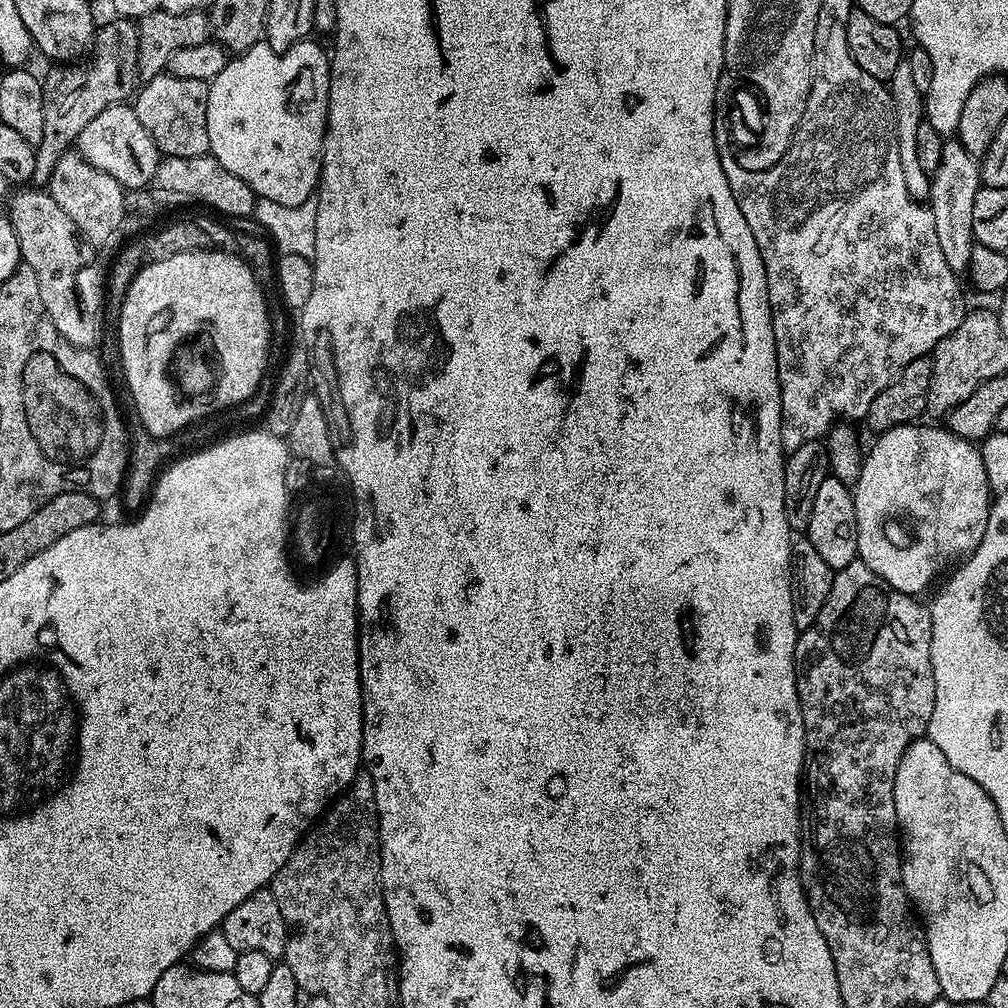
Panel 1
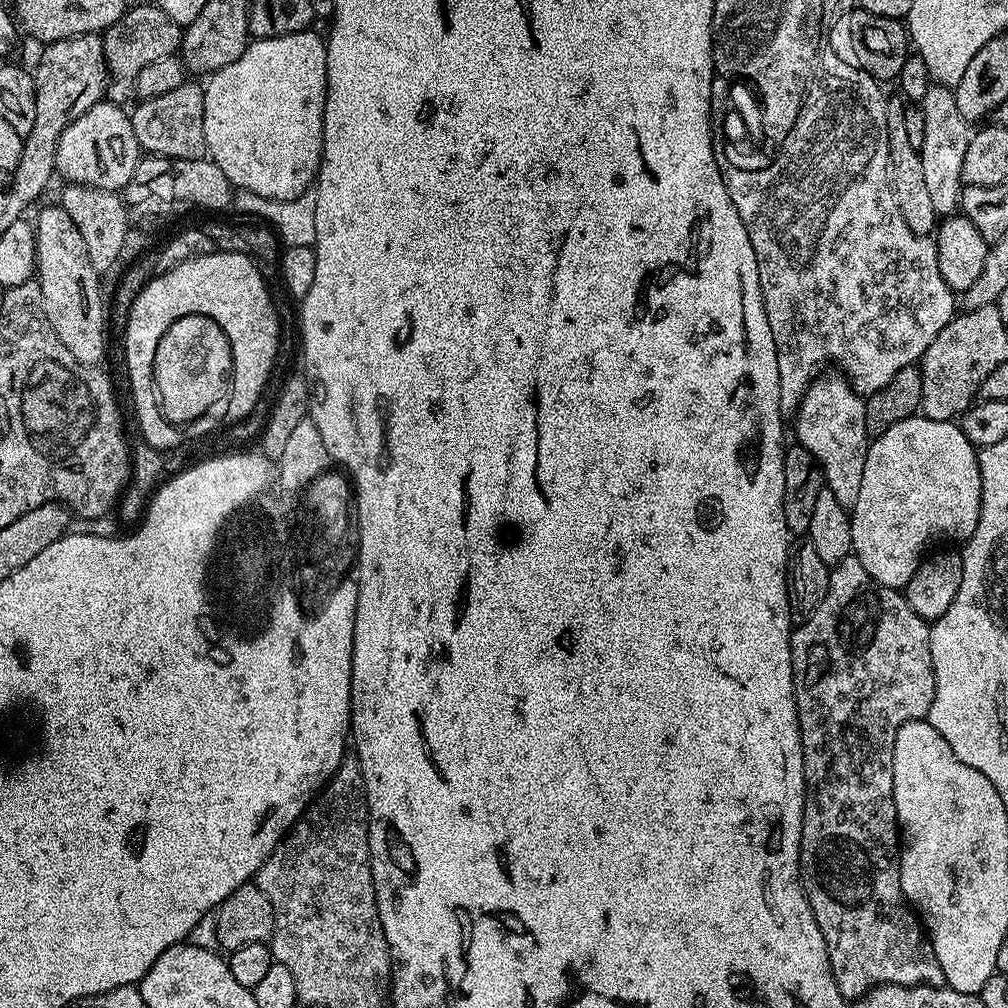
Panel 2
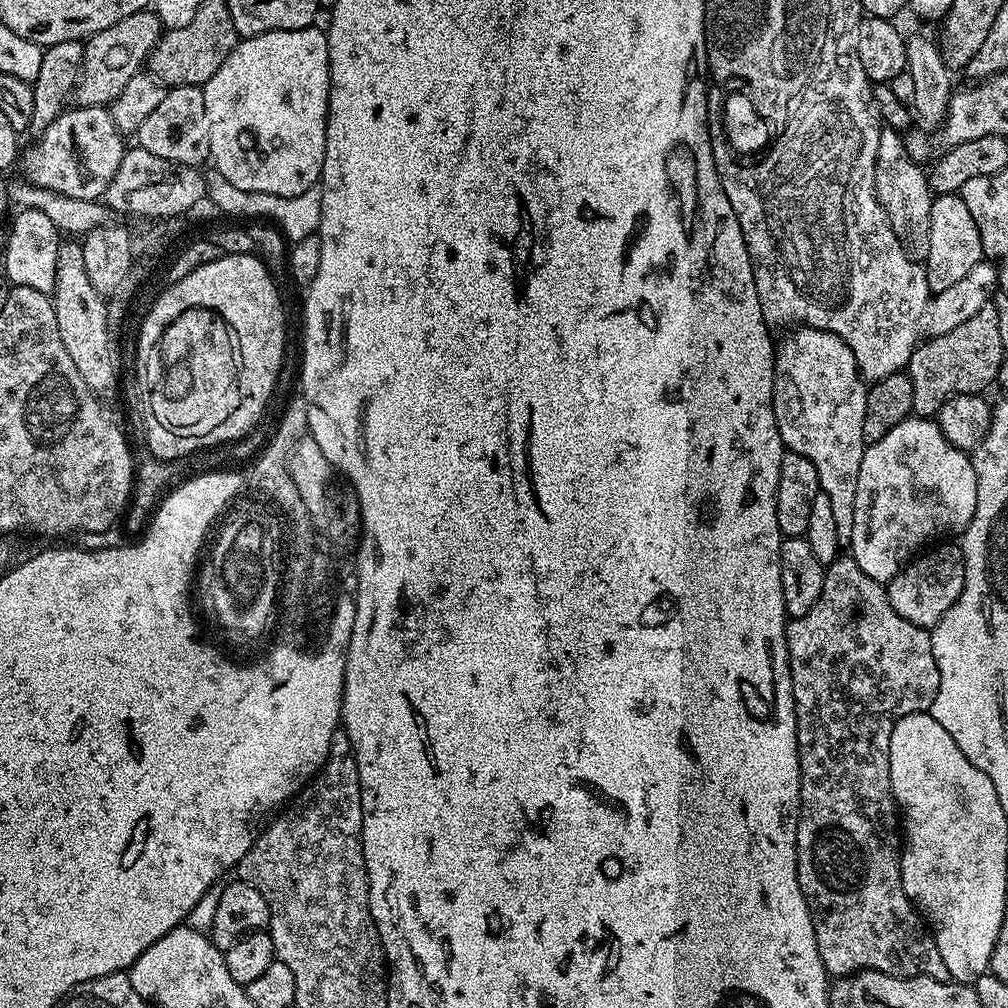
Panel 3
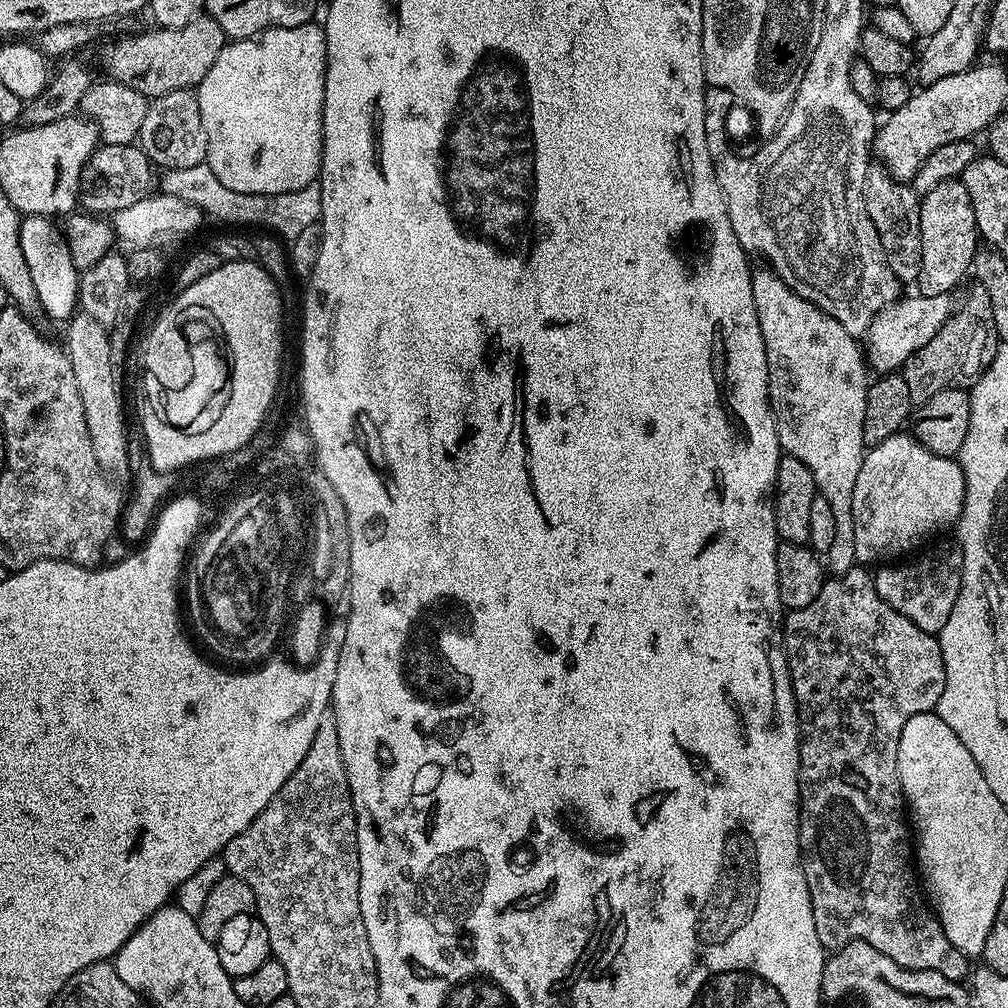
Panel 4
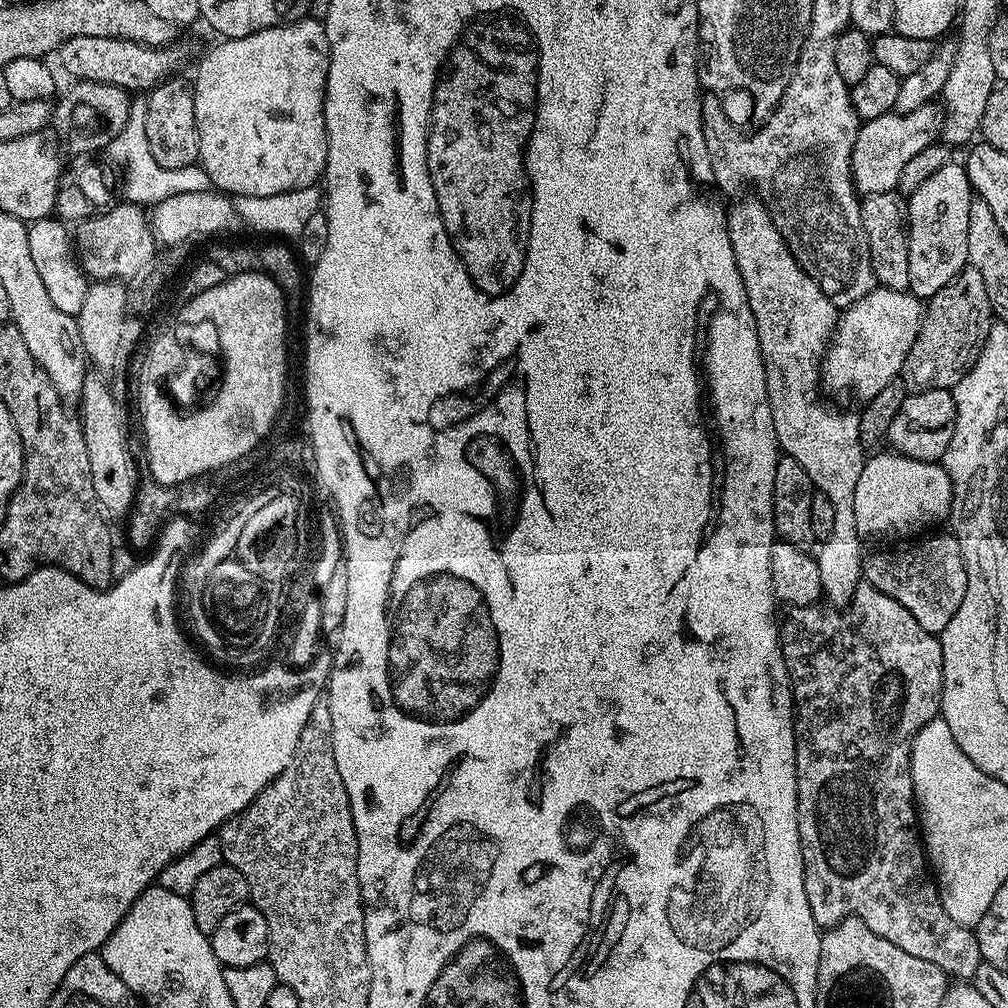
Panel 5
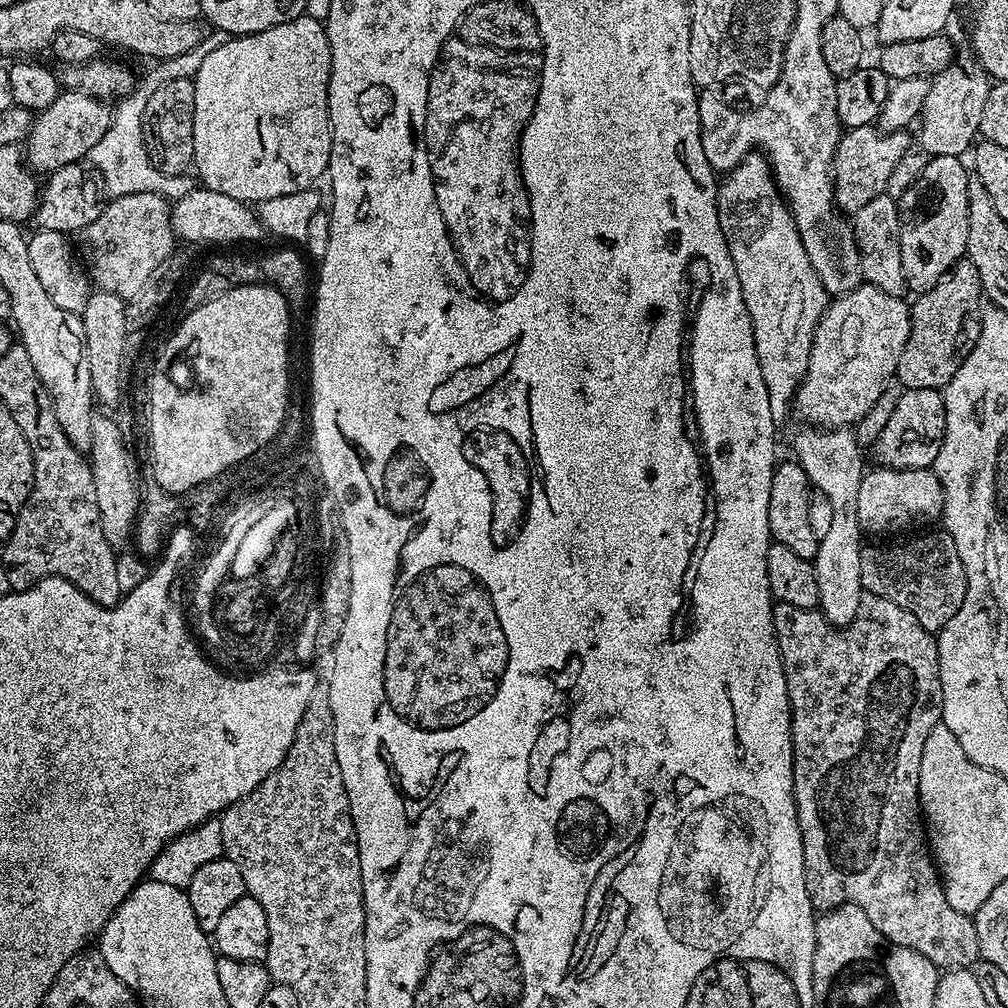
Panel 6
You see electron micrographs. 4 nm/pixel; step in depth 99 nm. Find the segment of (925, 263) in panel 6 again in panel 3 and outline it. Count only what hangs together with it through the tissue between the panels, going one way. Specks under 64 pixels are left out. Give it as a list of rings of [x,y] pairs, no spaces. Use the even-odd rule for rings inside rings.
[[[954,192],[937,195],[930,206],[930,254],[924,270],[933,294],[966,278],[966,273],[974,270],[983,256],[982,238],[978,234],[978,226],[974,226],[974,218],[966,202],[962,202],[960,195]]]

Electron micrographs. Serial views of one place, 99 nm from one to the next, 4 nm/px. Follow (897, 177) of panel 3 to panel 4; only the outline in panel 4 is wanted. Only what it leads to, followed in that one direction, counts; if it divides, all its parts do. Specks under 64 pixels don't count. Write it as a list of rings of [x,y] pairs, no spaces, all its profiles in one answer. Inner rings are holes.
[[[872,162],[868,165],[864,183],[864,201],[866,210],[878,230],[878,238],[882,242],[882,250],[886,254],[890,270],[900,279],[901,285],[915,285],[922,270],[921,197],[917,196],[911,183],[895,180],[883,164]]]

